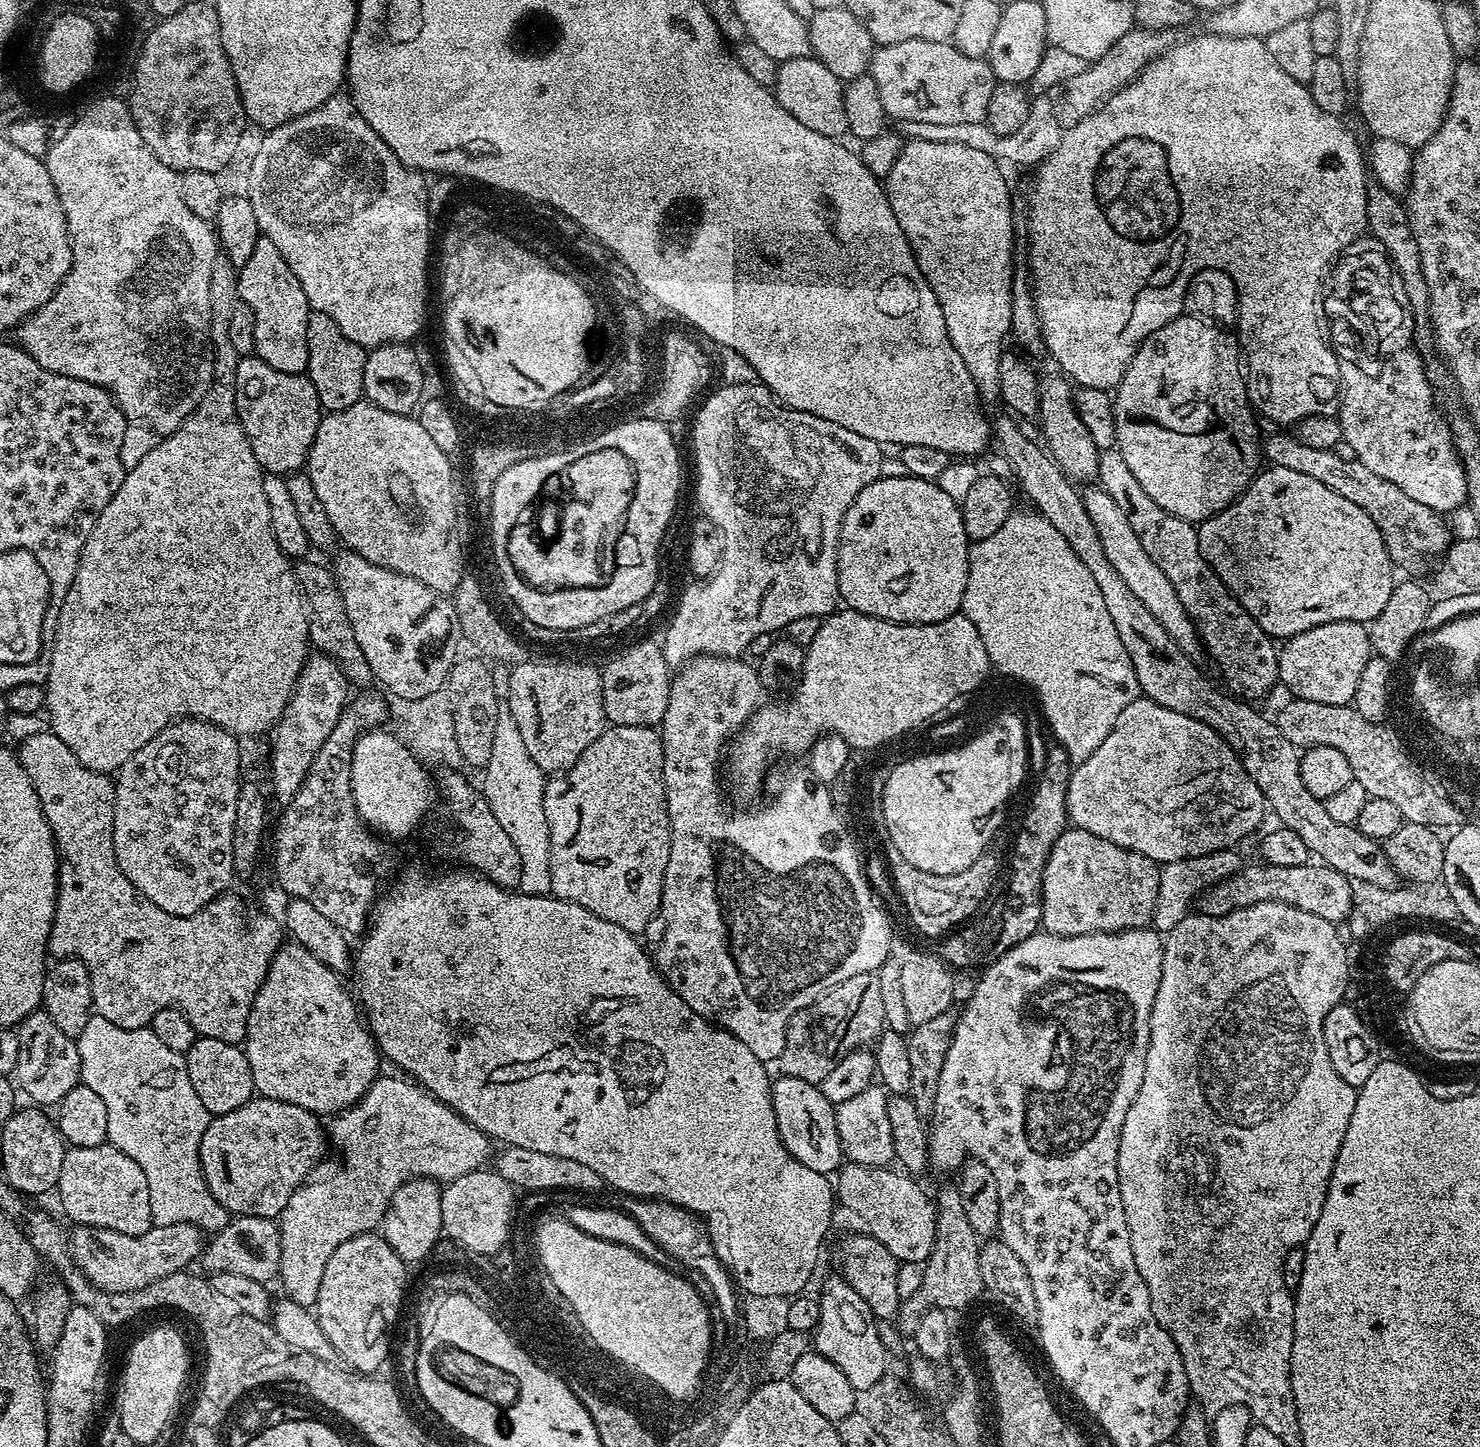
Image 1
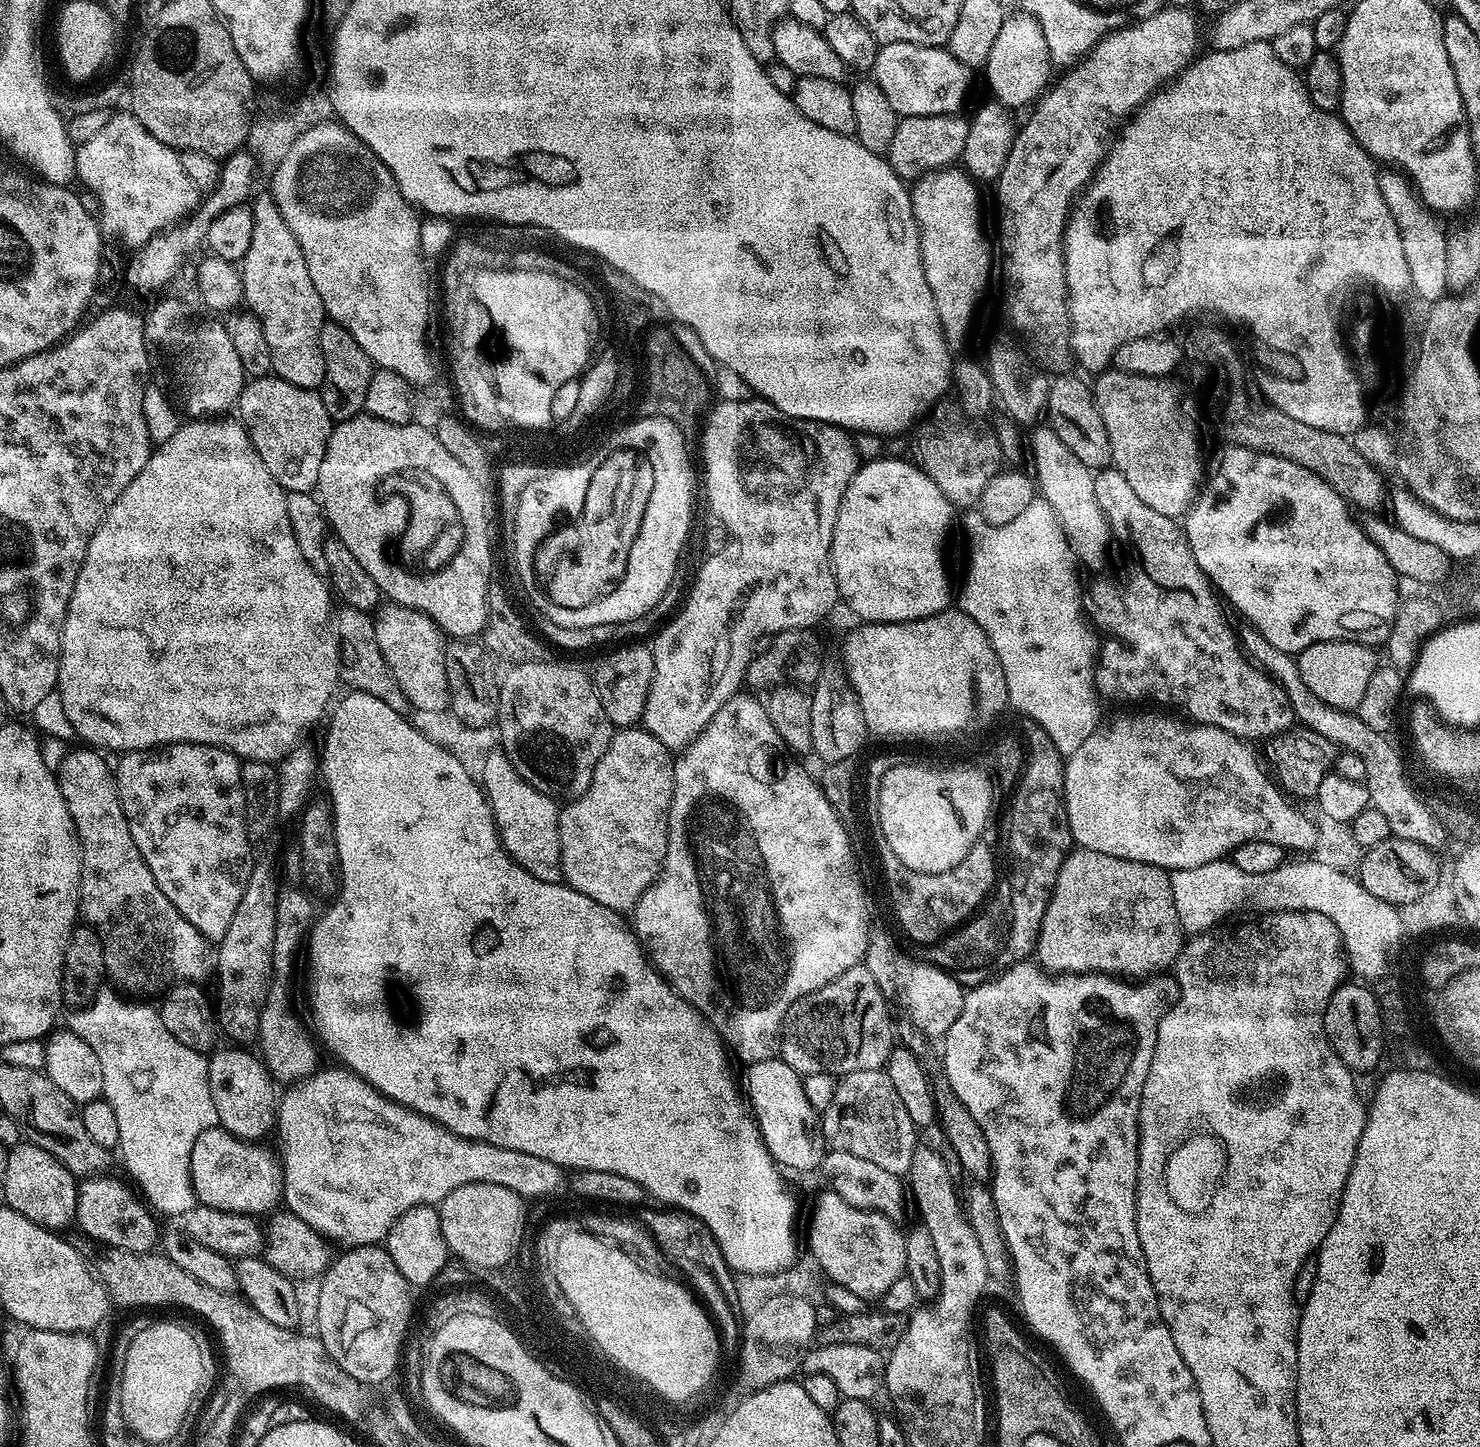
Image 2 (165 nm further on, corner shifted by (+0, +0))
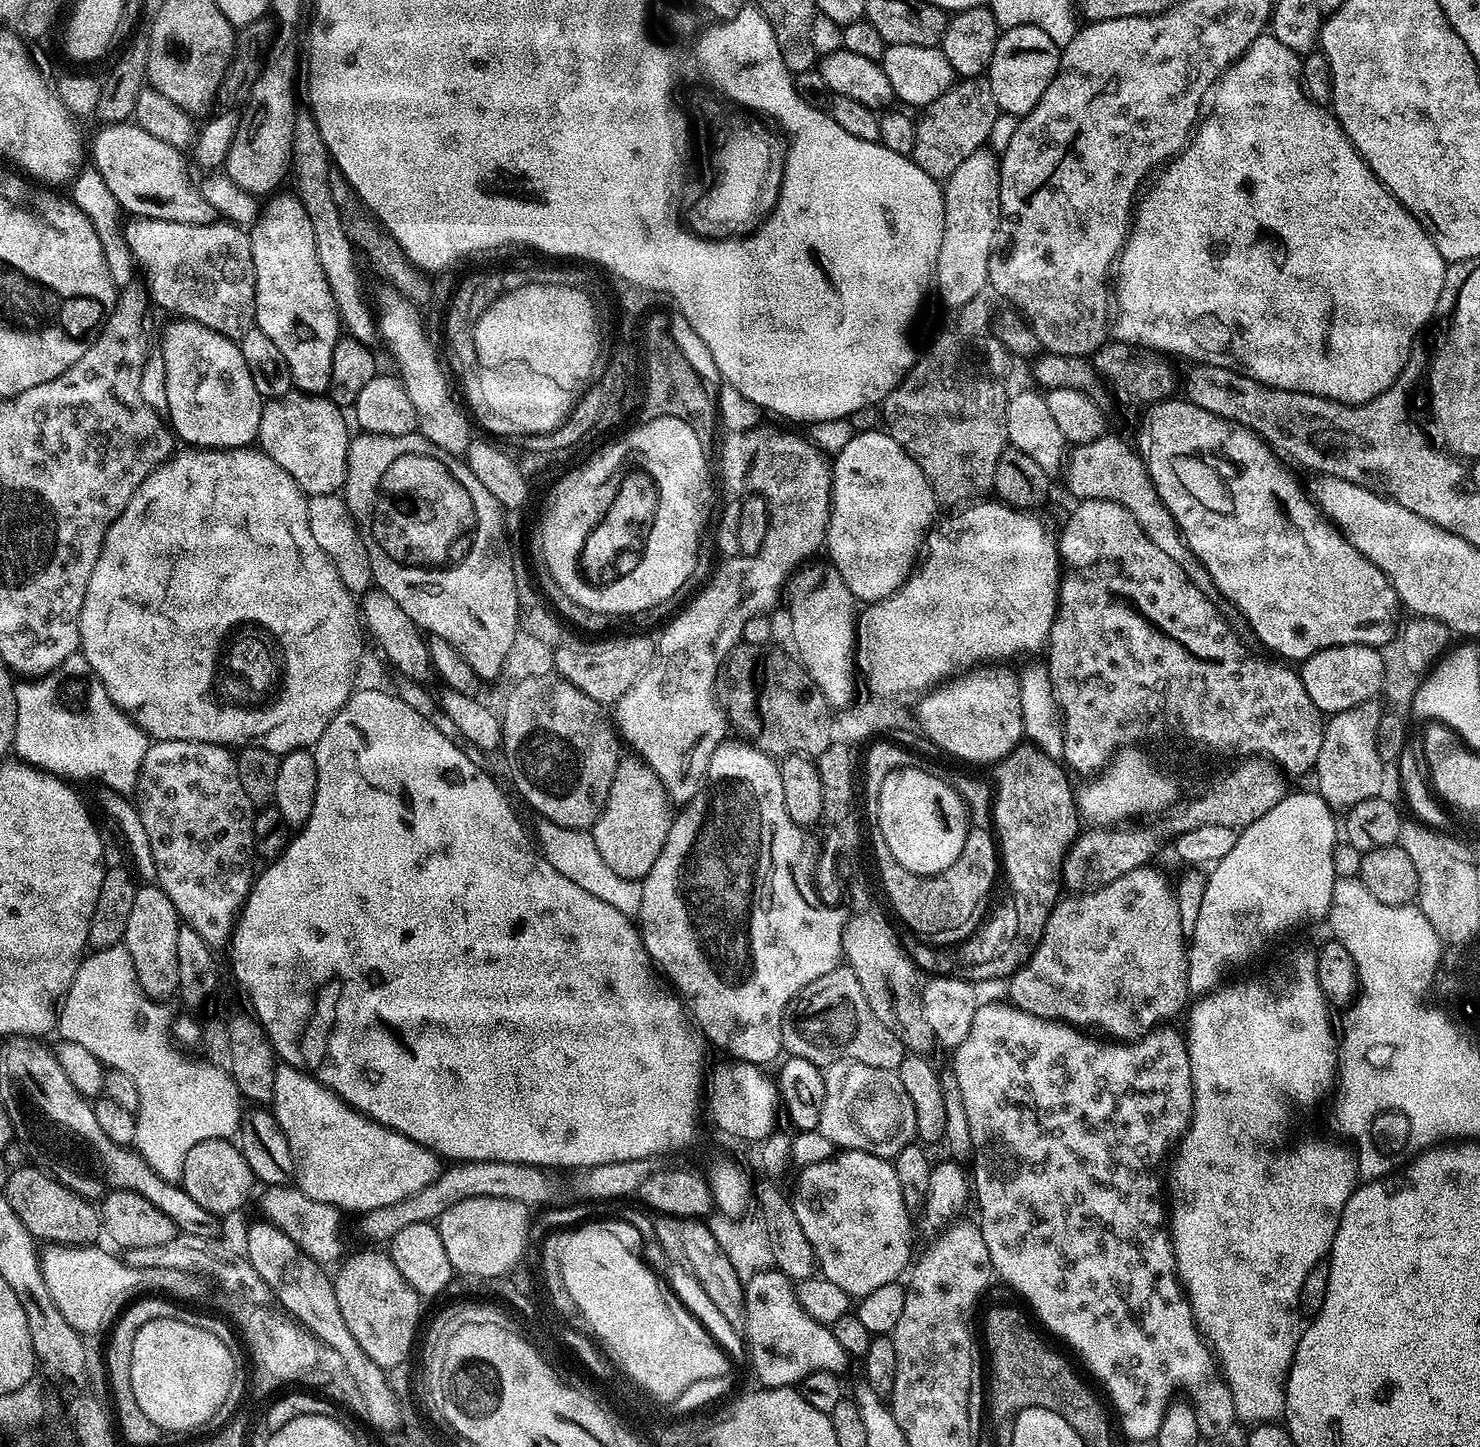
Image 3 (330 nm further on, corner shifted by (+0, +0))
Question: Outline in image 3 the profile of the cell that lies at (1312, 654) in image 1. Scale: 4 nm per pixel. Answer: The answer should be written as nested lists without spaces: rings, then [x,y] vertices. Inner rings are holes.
[[[1343,644],[1326,650],[1318,650],[1299,665],[1300,684],[1303,695],[1318,706],[1318,710],[1325,714],[1335,714],[1342,710],[1350,710],[1367,700],[1377,699],[1384,688],[1384,655],[1379,648],[1372,648],[1368,644]]]

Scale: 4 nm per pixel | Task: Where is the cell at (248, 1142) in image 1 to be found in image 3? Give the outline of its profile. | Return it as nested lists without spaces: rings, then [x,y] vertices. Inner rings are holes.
[[[231,1139],[199,1140],[197,1144],[190,1146],[190,1154],[186,1154],[179,1183],[184,1192],[190,1194],[190,1198],[194,1198],[198,1206],[202,1206],[202,1210],[210,1210],[218,1217],[227,1218],[247,1202],[254,1177],[246,1158]]]

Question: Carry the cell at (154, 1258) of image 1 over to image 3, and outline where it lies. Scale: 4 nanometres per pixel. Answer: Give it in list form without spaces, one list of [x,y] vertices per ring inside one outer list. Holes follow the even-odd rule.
[[[287,1183],[268,1186],[263,1191],[265,1192],[260,1196],[260,1208],[264,1211],[263,1219],[267,1223],[297,1244],[320,1266],[332,1263],[335,1265],[341,1259],[340,1219],[342,1216],[337,1209],[330,1207],[329,1204],[314,1202],[314,1198],[307,1196],[298,1186],[289,1186]]]

